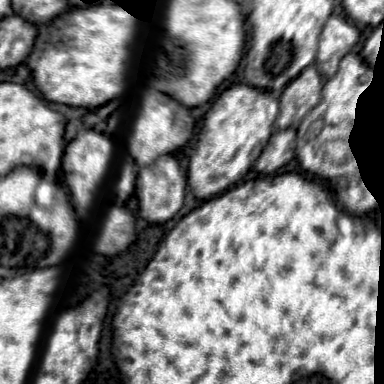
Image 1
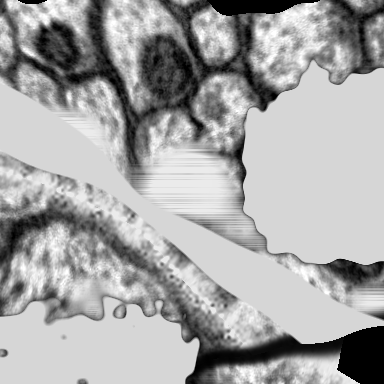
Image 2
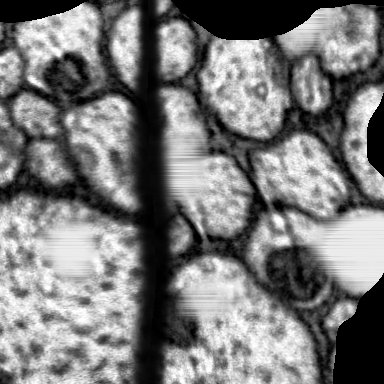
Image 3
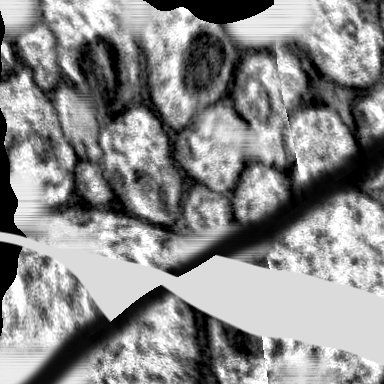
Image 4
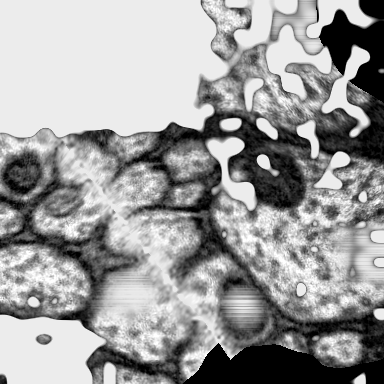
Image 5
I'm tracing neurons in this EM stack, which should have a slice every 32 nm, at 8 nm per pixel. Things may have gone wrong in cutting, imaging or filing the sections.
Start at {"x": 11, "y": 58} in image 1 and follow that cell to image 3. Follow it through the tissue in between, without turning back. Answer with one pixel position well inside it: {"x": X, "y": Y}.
{"x": 312, "y": 91}

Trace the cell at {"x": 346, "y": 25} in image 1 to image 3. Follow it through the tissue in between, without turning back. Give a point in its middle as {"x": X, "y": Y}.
{"x": 3, "y": 67}

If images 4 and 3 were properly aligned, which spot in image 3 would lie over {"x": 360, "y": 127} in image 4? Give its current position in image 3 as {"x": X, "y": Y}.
{"x": 257, "y": 171}

